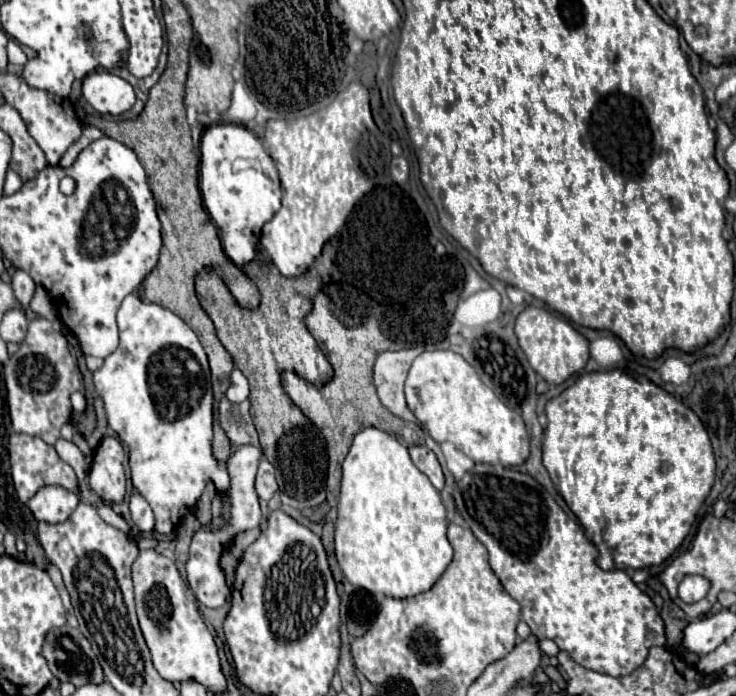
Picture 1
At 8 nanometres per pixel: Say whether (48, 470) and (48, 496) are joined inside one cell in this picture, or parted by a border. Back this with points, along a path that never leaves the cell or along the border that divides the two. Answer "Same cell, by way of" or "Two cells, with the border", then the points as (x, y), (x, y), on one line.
Two cells, with the border (27, 504), (40, 488), (46, 486), (58, 485), (79, 496)

